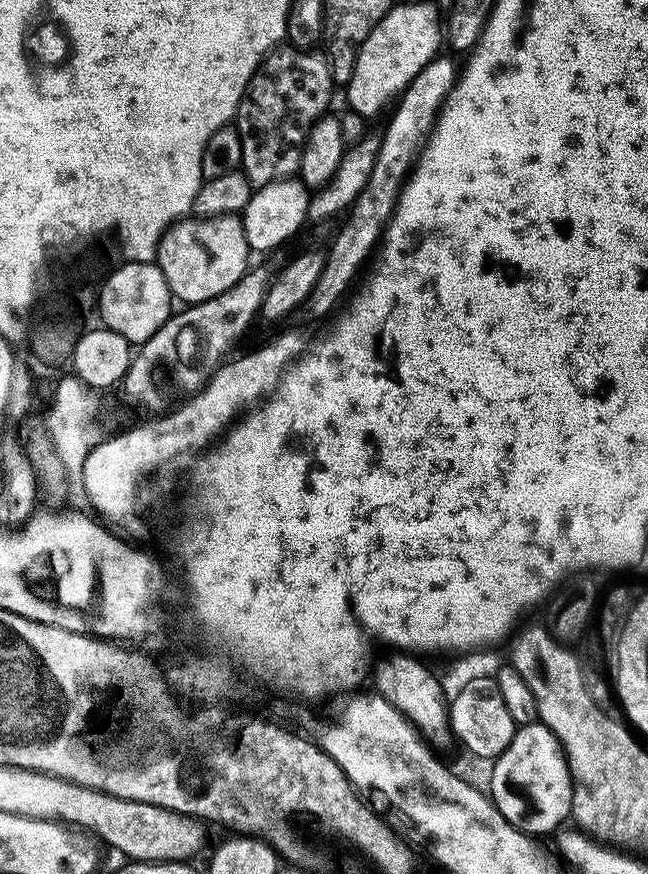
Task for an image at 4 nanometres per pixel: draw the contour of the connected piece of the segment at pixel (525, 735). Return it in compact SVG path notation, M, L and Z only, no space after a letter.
M539 722L517 727L510 746L494 760L494 778L490 789L490 799L509 823L525 834L532 832L552 832L572 811L572 775L568 772L568 760L564 757L558 738L548 727Z

